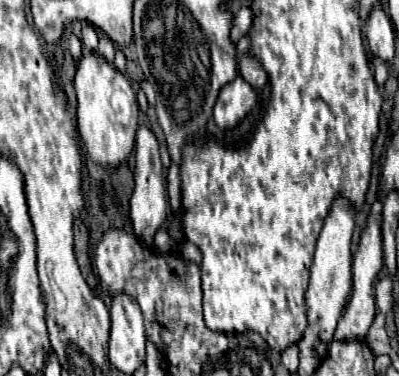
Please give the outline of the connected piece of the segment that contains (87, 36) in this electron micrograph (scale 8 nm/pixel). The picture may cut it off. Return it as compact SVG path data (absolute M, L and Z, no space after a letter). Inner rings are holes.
M86 25L86 27L82 29L82 43L84 43L84 47L90 49L90 51L94 51L94 49L98 47L98 37L96 37L96 31L94 31L92 25Z

